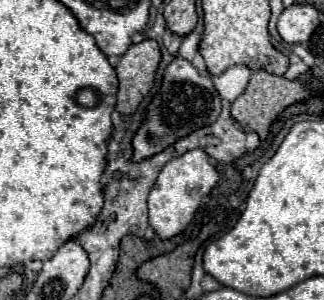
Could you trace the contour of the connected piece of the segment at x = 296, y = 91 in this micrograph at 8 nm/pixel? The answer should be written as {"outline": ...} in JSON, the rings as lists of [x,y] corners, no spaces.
{"outline":[[[256,70],[250,78],[248,88],[236,98],[236,102],[232,104],[232,116],[240,122],[242,128],[250,128],[254,132],[260,134],[260,138],[264,140],[270,132],[272,122],[276,120],[276,116],[286,110],[288,106],[304,100],[308,96],[306,88],[302,88],[300,80],[286,80],[284,76],[276,76],[276,74],[268,74],[266,70]]]}

